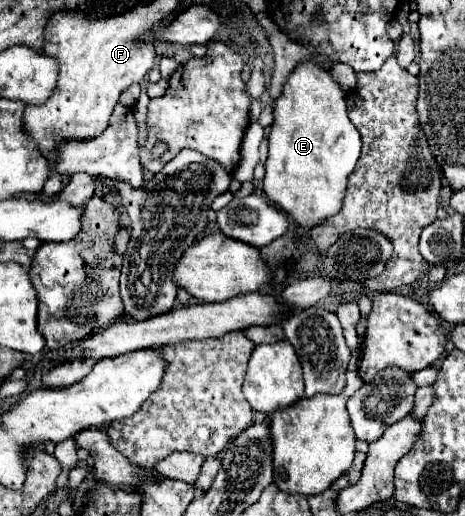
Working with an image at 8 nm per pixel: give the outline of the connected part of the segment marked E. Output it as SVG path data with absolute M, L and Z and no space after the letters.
M302 63L298 65L292 75L288 77L282 95L276 99L274 105L274 123L270 129L270 151L266 159L266 175L262 181L262 193L268 201L284 209L286 215L290 215L296 223L298 237L310 235L310 229L320 225L322 221L334 217L338 209L342 207L348 177L354 171L354 165L360 157L360 133L350 123L346 113L346 93L342 87L332 79L330 71L322 69L316 63Z

